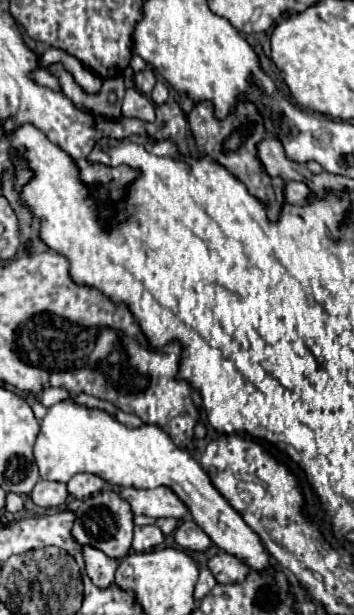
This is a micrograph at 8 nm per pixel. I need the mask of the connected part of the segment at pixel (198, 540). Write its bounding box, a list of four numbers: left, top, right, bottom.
[174,520,210,550]

